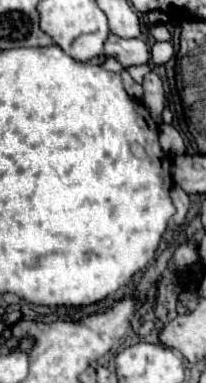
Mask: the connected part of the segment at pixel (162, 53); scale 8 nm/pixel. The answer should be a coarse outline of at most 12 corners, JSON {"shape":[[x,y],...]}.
{"shape":[[170,43],[152,45],[152,61],[166,65],[174,57]]}

